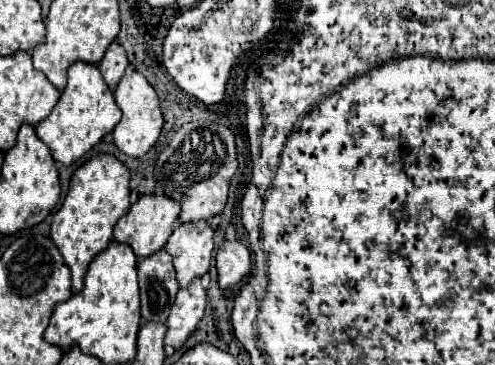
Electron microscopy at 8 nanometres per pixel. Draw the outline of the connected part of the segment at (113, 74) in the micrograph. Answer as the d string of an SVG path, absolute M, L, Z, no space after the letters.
M113 41L113 45L107 47L103 61L99 63L99 71L103 73L103 79L111 89L117 87L117 83L123 77L127 65L129 65L129 59L127 59L125 49L117 41Z

